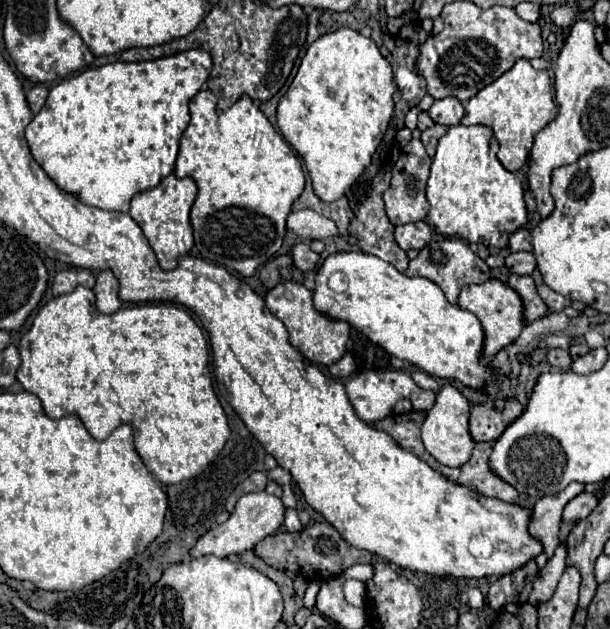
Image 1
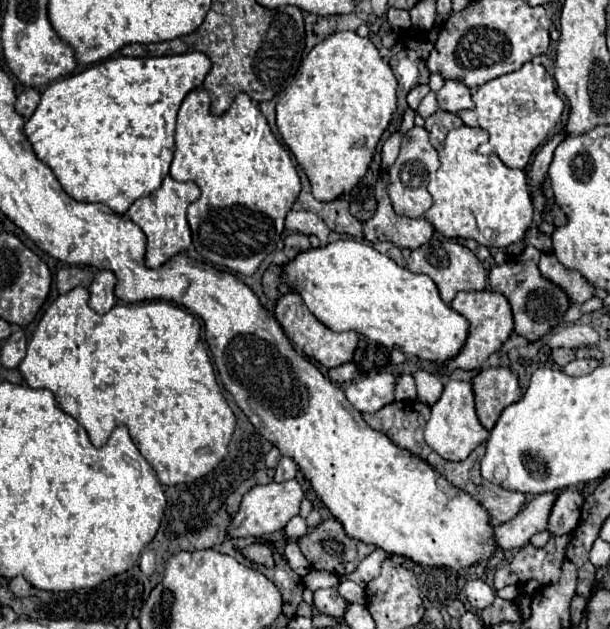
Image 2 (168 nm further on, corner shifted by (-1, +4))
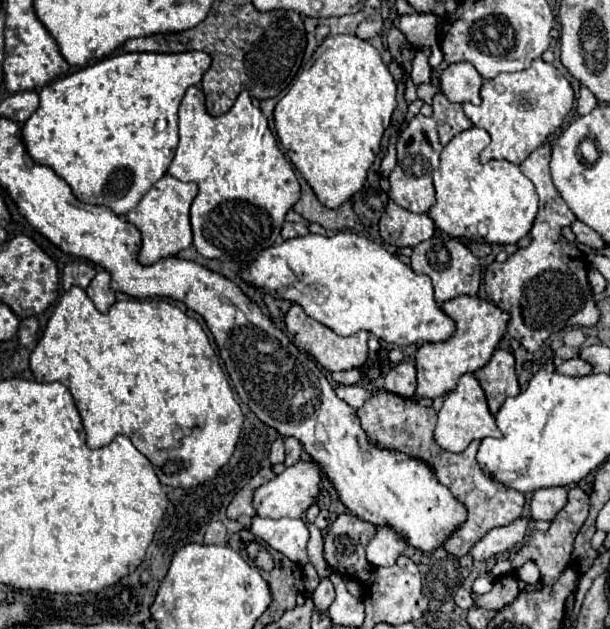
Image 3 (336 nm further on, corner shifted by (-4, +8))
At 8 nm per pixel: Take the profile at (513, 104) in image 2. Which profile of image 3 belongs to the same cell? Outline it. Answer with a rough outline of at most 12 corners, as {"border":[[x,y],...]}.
{"border":[[542,59],[482,85],[466,117],[520,165],[574,107]]}

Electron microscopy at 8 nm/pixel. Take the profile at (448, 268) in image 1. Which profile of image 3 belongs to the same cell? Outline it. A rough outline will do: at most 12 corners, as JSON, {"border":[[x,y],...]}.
{"border":[[442,231],[412,249],[438,305],[478,293],[482,269]]}

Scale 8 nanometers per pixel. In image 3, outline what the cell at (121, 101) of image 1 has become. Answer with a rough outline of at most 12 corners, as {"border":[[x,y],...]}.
{"border":[[204,51],[120,53],[40,91],[34,163],[122,217],[168,171]]}

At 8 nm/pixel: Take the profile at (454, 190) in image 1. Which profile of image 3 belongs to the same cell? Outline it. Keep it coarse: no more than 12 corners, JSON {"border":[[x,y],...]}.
{"border":[[470,127],[434,171],[428,217],[452,235],[518,243],[538,195],[518,165],[478,161]]}

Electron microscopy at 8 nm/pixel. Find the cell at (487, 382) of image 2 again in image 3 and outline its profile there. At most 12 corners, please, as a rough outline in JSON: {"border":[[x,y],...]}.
{"border":[[496,349],[474,375],[492,415],[520,393],[510,351]]}

